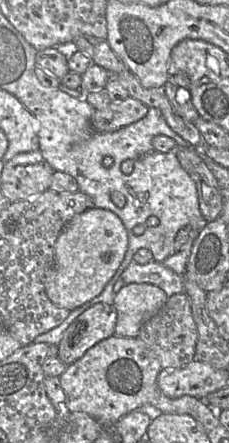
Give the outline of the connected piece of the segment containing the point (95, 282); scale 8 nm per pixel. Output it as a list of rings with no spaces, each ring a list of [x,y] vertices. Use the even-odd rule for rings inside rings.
[[[90,208],[70,220],[59,234],[54,263],[44,278],[48,298],[58,307],[72,311],[97,297],[121,265],[128,248],[128,232],[113,212]]]

